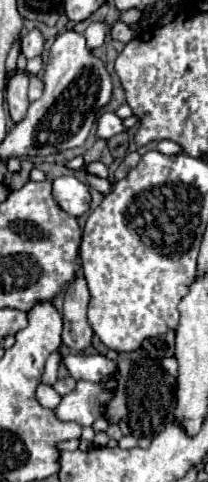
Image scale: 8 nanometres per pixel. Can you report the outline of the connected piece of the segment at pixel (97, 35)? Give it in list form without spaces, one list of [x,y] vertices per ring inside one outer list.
[[[100,21],[100,23],[90,23],[88,29],[84,31],[88,49],[98,49],[98,47],[104,43],[104,35],[106,35],[106,31],[110,31],[110,25],[106,25],[104,21]]]

